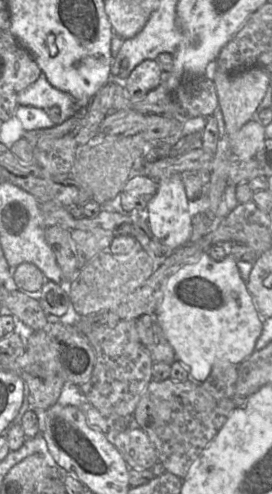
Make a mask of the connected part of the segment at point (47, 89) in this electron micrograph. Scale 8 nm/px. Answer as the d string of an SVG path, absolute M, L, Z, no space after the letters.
M43 73L18 95L17 105L33 106L44 110L56 106L60 110L60 115L58 119L53 120L53 123L57 125L62 124L75 114L74 98L53 87Z

